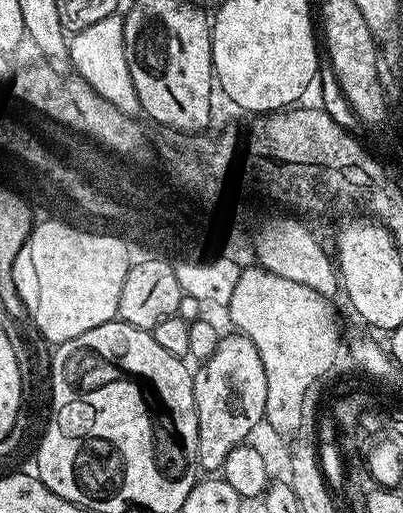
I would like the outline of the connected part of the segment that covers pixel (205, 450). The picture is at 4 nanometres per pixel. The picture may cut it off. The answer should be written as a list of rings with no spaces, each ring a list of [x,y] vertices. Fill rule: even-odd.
[[[239,333],[225,334],[214,353],[198,367],[192,376],[200,426],[196,462],[201,472],[216,473],[223,468],[226,457],[230,457],[230,451],[241,446],[247,440],[244,438],[265,422],[266,369],[254,341]]]

